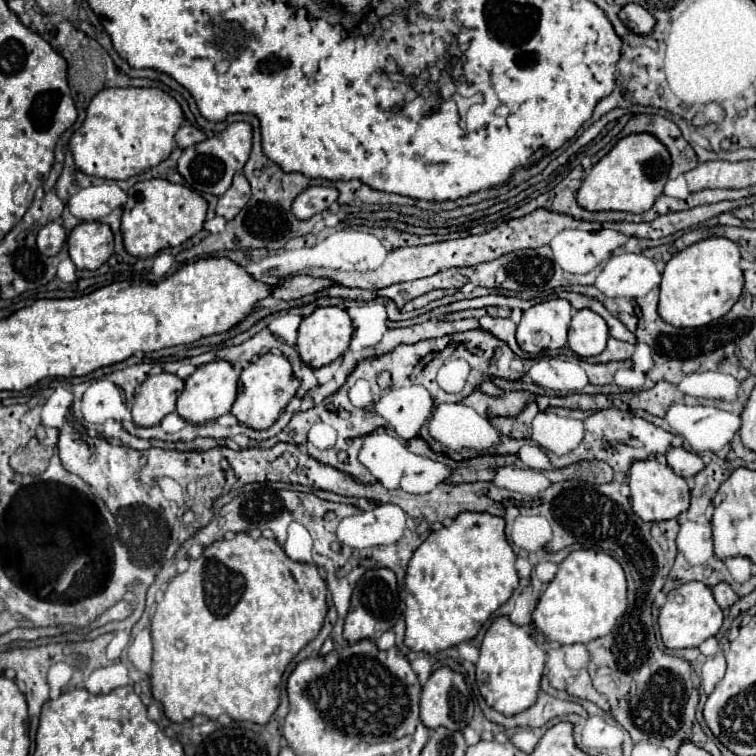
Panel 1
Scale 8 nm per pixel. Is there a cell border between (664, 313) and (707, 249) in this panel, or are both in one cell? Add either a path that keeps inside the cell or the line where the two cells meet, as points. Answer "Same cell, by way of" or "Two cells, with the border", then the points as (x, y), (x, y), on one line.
Same cell, by way of (697, 290)

